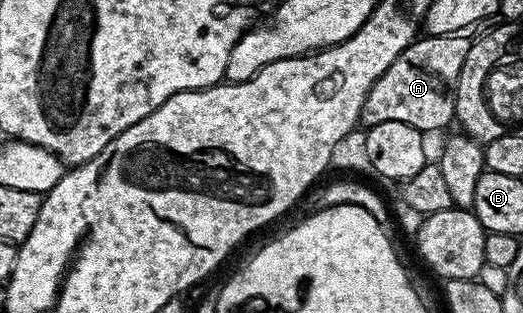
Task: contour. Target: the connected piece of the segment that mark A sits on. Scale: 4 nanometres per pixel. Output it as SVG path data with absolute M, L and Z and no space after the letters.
M465 32L418 37L389 64L387 72L375 80L371 92L365 96L360 111L364 125L371 127L387 124L387 120L399 120L403 124L411 124L411 128L430 132L443 129L448 122L452 123L455 84L459 80L459 71L463 69L463 59L467 57L467 48L471 48L472 43L473 38Z

